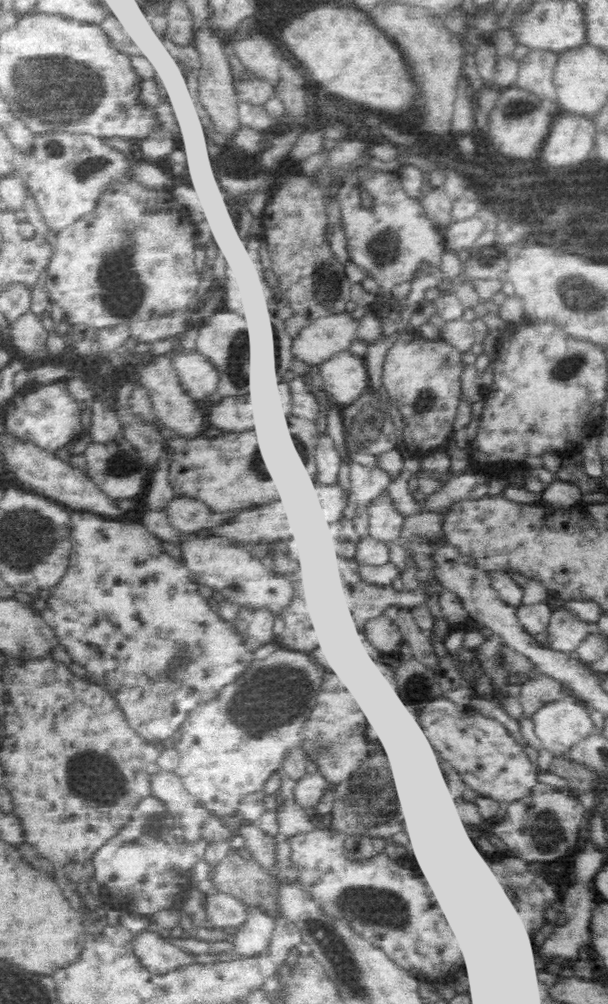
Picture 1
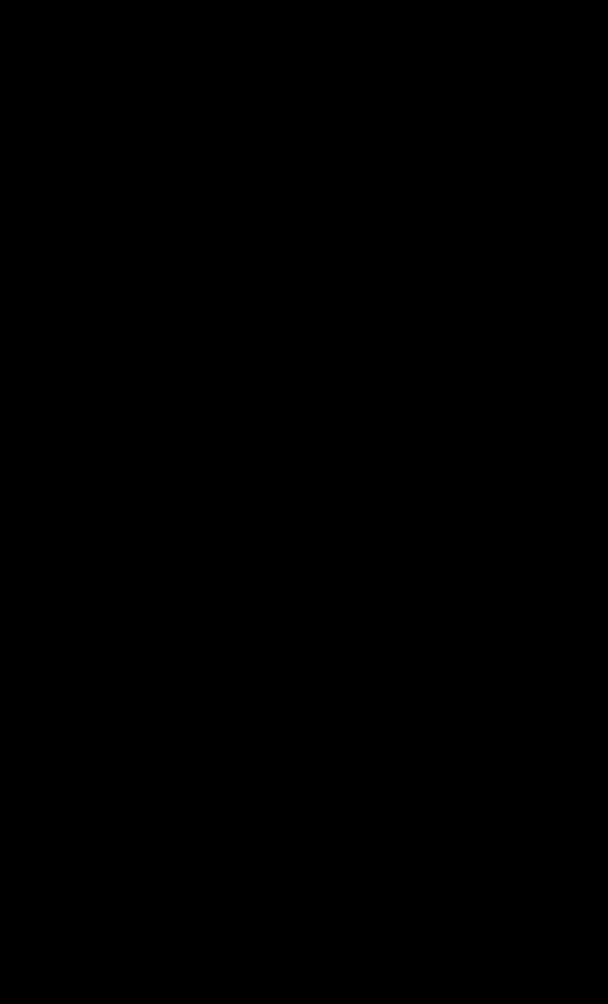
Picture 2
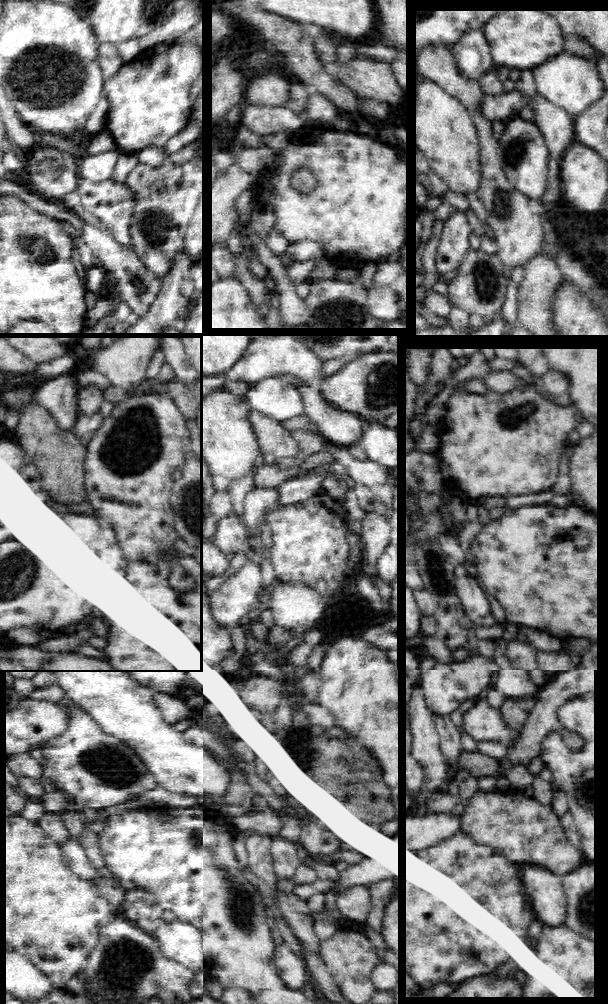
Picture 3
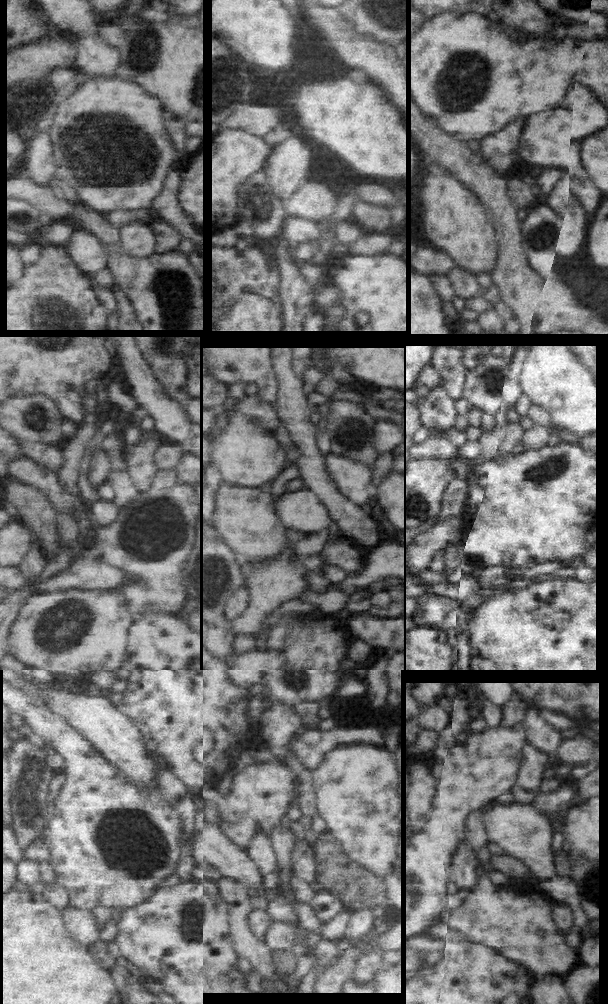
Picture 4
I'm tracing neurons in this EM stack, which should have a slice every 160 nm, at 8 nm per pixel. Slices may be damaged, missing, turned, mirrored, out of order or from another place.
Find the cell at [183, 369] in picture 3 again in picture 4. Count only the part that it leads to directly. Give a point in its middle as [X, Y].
[171, 423]

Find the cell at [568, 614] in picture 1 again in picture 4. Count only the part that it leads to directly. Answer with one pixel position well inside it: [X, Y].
[541, 734]

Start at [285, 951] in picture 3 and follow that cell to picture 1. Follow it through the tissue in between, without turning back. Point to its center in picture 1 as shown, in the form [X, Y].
[252, 938]

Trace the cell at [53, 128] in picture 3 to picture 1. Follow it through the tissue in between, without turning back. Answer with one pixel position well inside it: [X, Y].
[60, 76]

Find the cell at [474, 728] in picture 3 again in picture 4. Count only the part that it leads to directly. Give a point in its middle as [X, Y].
[524, 833]

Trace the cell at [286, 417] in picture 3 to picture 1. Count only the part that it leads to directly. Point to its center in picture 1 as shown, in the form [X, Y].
[245, 413]

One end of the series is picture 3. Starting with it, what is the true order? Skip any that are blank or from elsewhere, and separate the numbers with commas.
3, 4, 1

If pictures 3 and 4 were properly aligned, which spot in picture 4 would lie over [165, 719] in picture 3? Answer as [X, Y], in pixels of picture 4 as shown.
[179, 790]

